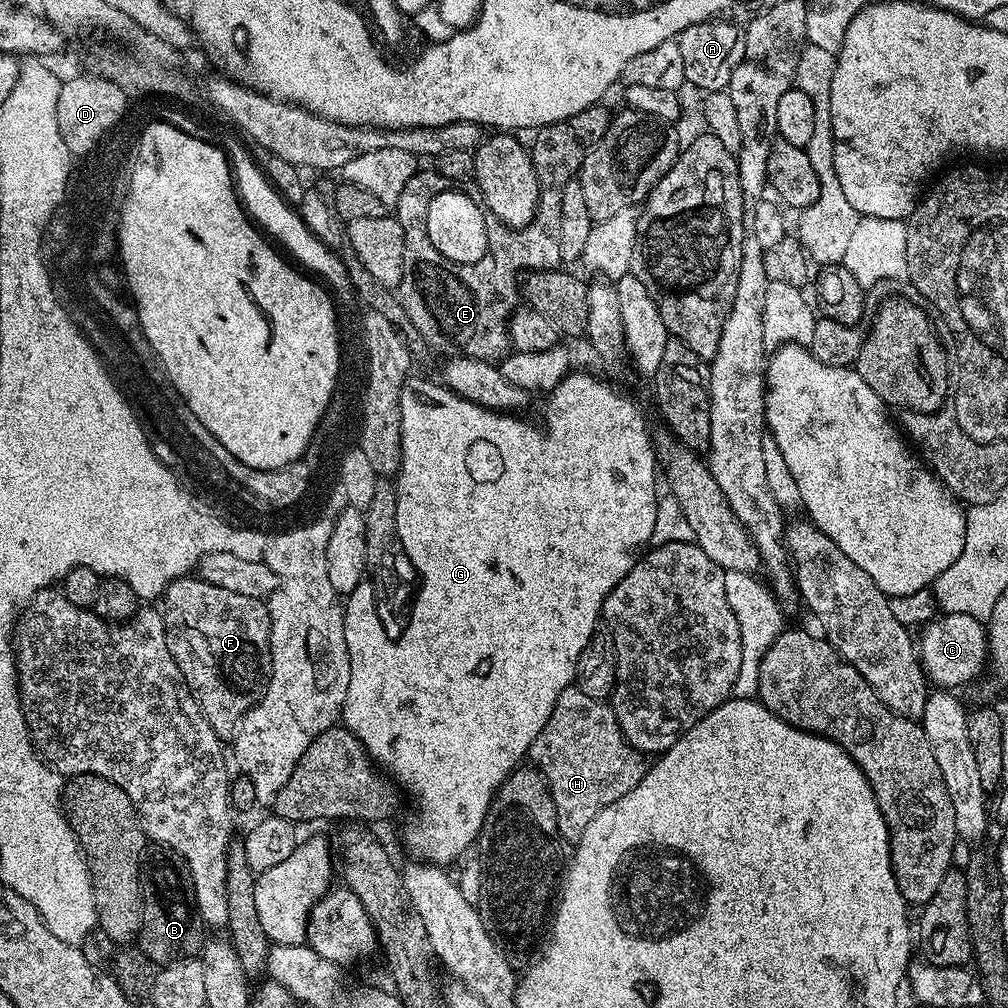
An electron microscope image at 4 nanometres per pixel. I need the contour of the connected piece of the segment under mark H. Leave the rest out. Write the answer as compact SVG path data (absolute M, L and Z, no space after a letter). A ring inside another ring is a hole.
M575 686L558 694L558 702L554 702L554 710L550 710L546 726L542 726L542 734L534 738L530 760L548 783L556 807L558 830L566 842L580 840L586 826L590 826L606 806L618 802L622 794L630 794L649 770L649 765L644 764L645 753L626 742L611 703L590 698L590 694L582 694Z

